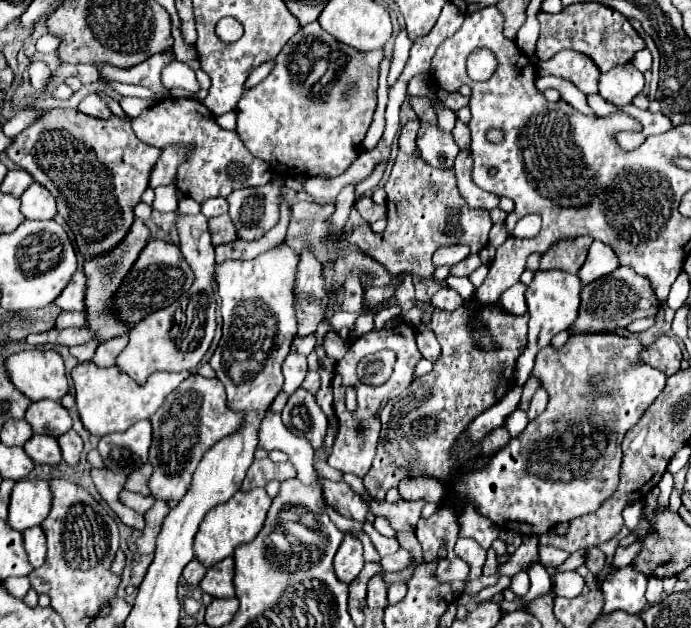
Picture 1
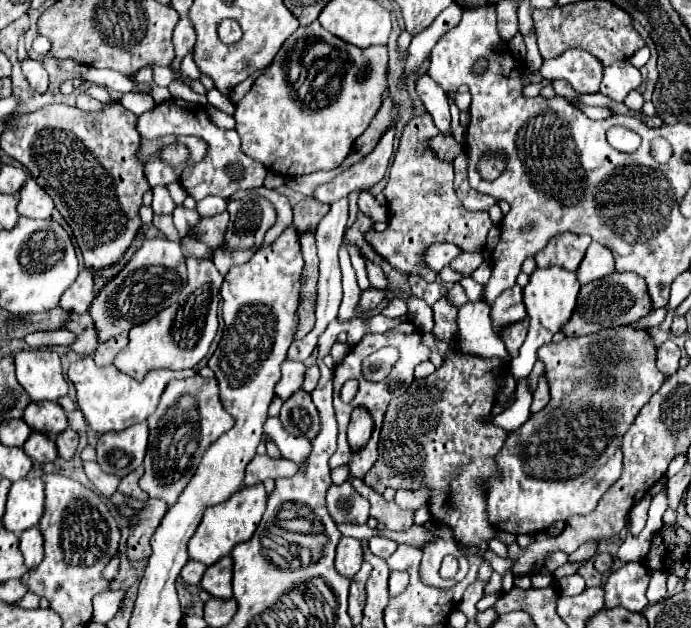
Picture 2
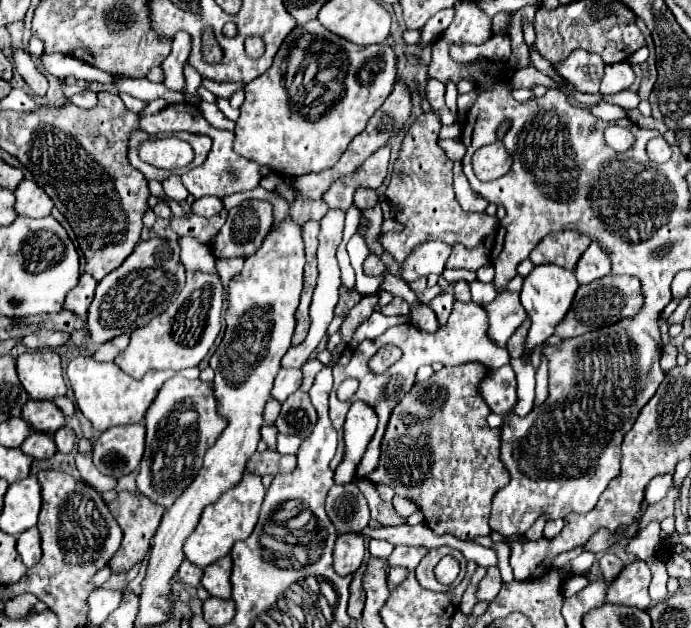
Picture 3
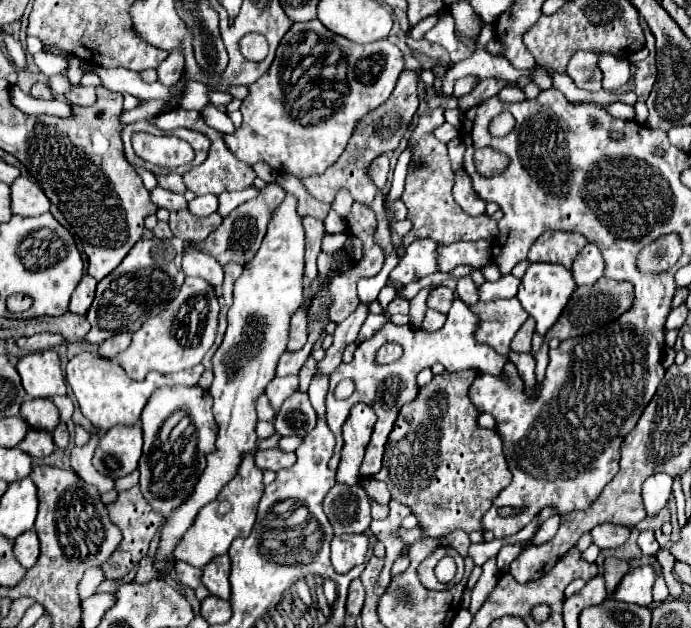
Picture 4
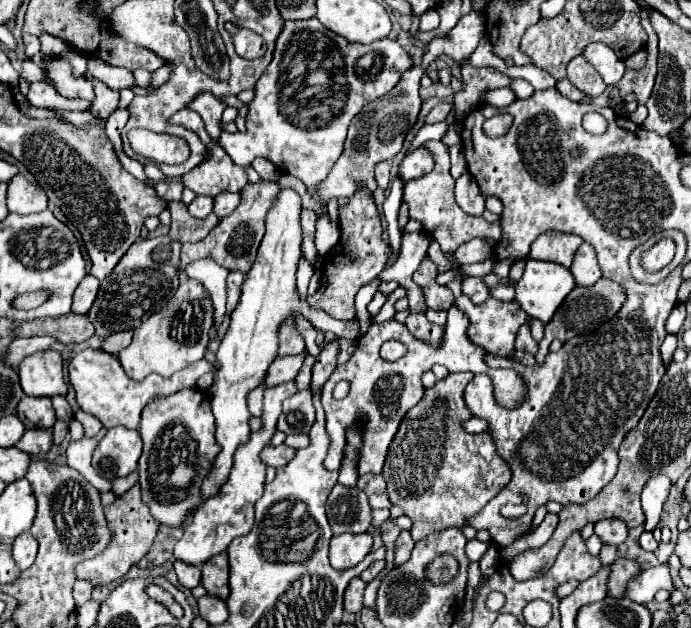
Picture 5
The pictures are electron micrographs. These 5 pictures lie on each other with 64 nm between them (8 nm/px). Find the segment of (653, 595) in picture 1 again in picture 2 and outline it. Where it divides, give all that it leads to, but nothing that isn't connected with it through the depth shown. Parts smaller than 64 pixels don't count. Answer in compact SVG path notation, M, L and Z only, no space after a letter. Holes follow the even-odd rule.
M652 570L652 580L648 586L650 604L660 602L666 597L666 578L668 578L668 574L664 570Z

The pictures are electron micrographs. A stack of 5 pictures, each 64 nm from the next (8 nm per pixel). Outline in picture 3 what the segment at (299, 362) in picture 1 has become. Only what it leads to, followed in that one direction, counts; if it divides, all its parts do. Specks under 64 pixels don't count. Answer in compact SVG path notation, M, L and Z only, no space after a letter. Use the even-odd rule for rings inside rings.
M298 368L294 370L280 370L276 380L274 380L274 388L272 388L272 398L278 402L284 402L292 392L296 392L302 384L302 372Z

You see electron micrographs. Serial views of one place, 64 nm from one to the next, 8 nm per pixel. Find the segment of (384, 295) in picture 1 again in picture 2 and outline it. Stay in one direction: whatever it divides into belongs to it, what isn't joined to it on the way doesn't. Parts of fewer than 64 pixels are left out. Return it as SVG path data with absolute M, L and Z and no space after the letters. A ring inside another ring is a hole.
M376 288L364 290L362 296L360 296L360 302L356 306L356 318L362 318L362 314L368 314L370 310L374 310L382 300L384 300L382 290L376 290Z

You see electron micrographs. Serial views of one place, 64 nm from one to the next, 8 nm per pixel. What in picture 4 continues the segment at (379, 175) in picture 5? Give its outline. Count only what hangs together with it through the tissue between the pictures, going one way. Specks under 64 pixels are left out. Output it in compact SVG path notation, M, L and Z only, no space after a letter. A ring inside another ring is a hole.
M382 154L382 156L378 156L376 158L376 162L372 162L372 166L370 166L370 178L372 178L372 182L382 190L384 188L384 184L386 184L386 178L388 178L388 156L386 154Z

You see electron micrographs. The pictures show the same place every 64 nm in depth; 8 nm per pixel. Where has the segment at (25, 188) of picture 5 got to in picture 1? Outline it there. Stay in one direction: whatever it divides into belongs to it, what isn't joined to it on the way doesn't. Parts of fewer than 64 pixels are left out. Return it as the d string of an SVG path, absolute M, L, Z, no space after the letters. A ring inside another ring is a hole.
M32 182L22 194L20 212L30 220L52 220L56 216L56 200L42 184Z

